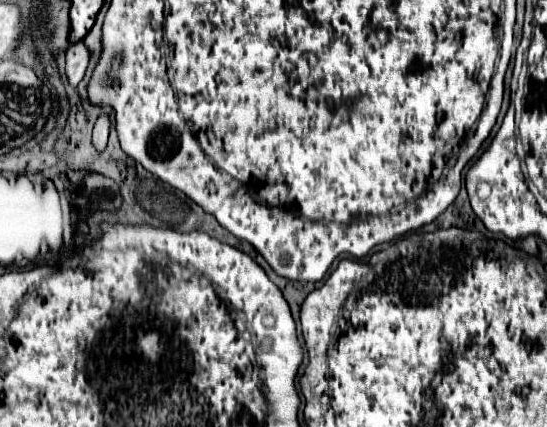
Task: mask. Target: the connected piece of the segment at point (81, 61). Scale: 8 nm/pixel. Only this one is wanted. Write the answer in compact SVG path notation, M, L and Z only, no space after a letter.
M83 41L69 47L69 51L67 51L67 77L73 87L77 87L79 81L85 77L85 71L89 67L89 57L91 57L91 51Z

